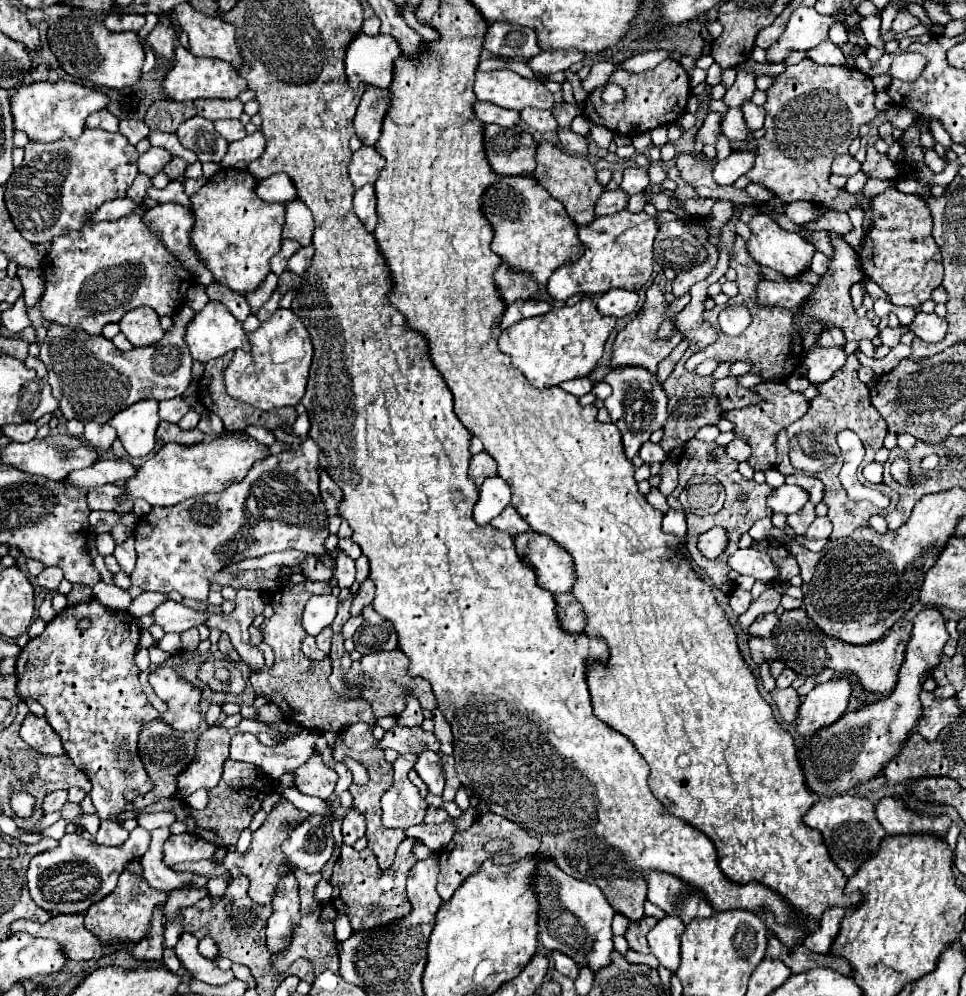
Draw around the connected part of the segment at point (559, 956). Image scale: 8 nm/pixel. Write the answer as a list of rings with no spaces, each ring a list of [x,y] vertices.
[[[550,952],[550,956],[552,956],[554,966],[556,966],[558,972],[570,976],[572,980],[578,976],[578,964],[576,964],[570,956],[566,956],[566,954],[562,954],[562,952]]]

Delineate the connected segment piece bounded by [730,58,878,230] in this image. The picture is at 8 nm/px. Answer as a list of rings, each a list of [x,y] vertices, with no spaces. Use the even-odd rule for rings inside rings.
[[[804,58],[802,62],[794,66],[786,66],[786,70],[772,78],[772,86],[766,90],[766,120],[764,130],[766,134],[760,140],[750,142],[730,142],[734,152],[752,152],[754,154],[754,166],[744,174],[750,178],[752,184],[764,186],[768,192],[778,196],[782,202],[794,202],[794,200],[808,200],[812,204],[822,204],[832,210],[846,212],[850,206],[862,202],[866,214],[864,214],[864,230],[868,230],[868,224],[872,220],[872,214],[868,212],[868,200],[871,197],[864,196],[861,192],[846,194],[842,188],[834,188],[828,182],[830,176],[830,164],[836,156],[848,154],[848,148],[854,138],[858,138],[858,128],[862,124],[868,124],[876,118],[874,108],[874,84],[866,74],[850,66],[820,66],[810,58]]]

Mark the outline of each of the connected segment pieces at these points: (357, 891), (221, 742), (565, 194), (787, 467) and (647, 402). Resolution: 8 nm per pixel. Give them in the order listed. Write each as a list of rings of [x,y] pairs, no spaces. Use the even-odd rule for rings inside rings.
[[[406,838],[398,846],[396,860],[388,870],[382,870],[376,864],[376,856],[370,852],[370,848],[356,852],[352,846],[342,846],[342,852],[336,860],[336,866],[330,878],[330,884],[334,888],[332,904],[338,914],[346,914],[350,918],[352,932],[370,932],[372,928],[392,924],[410,914],[412,906],[406,896],[406,878],[408,878],[410,866],[416,862],[416,858],[412,858],[412,844],[414,844],[414,838]]]
[[[243,719],[237,727],[231,729],[222,728],[222,726],[210,726],[210,728],[204,730],[204,732],[200,734],[200,738],[198,738],[194,760],[176,776],[176,794],[178,794],[180,798],[188,798],[192,792],[196,792],[196,790],[200,790],[200,788],[210,790],[210,788],[214,788],[214,786],[220,782],[222,764],[224,764],[224,760],[228,758],[228,744],[230,744],[230,738],[238,732],[249,732],[255,735],[260,732],[265,732],[266,734],[270,734],[278,744],[280,744],[280,742],[286,742],[288,738],[292,738],[292,736],[288,736],[288,734],[278,734],[278,732],[274,732],[267,724],[250,719]]]
[[[540,142],[536,148],[536,170],[532,176],[556,198],[564,204],[568,216],[578,224],[584,226],[594,220],[594,204],[598,196],[604,192],[604,186],[596,182],[596,170],[594,166],[580,156],[572,156],[556,148],[552,142]]]
[[[860,350],[852,352],[848,358],[846,358],[846,364],[824,384],[818,386],[820,390],[820,396],[814,398],[810,402],[810,408],[808,412],[794,424],[790,424],[788,428],[784,428],[780,434],[778,434],[778,442],[776,442],[776,448],[778,448],[778,458],[776,458],[776,468],[788,476],[788,472],[798,472],[792,468],[790,464],[790,458],[788,458],[788,452],[790,452],[790,438],[792,438],[792,430],[798,430],[798,428],[806,428],[806,430],[818,430],[818,432],[826,432],[826,438],[830,440],[830,450],[832,446],[836,448],[836,434],[844,428],[850,428],[854,430],[858,436],[862,436],[862,442],[866,444],[866,458],[874,458],[874,454],[882,448],[882,440],[886,436],[886,422],[882,420],[882,416],[876,412],[876,408],[872,406],[870,402],[870,392],[868,388],[858,380],[858,368],[860,368],[860,362],[858,362],[858,354]],[[866,436],[872,436],[874,438],[874,444],[870,446],[866,440]]]
[[[620,368],[620,372],[608,372],[604,380],[612,386],[612,394],[604,400],[604,406],[608,408],[612,422],[622,432],[622,444],[626,458],[632,460],[640,446],[650,438],[650,434],[656,428],[662,428],[666,422],[666,404],[668,398],[664,390],[658,386],[656,376],[650,372],[644,372],[644,368]]]

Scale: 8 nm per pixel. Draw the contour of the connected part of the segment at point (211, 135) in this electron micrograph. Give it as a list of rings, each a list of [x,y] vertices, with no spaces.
[[[200,116],[184,120],[176,136],[184,148],[200,154],[200,162],[220,162],[228,148],[228,142],[214,130],[214,124]]]

